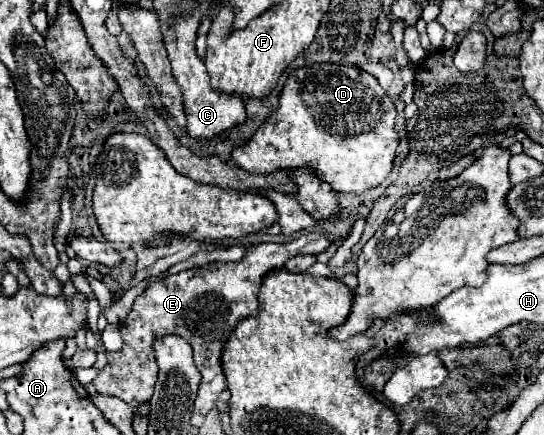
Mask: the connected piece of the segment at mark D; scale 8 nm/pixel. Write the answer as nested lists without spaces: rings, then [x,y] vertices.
[[[303,66],[289,74],[279,98],[279,108],[267,118],[263,126],[259,126],[259,130],[245,146],[233,152],[233,160],[239,168],[251,174],[271,174],[277,170],[307,168],[315,176],[319,176],[319,180],[327,182],[335,192],[363,194],[365,190],[377,188],[393,168],[395,150],[399,146],[395,116],[395,104],[371,74],[355,66]]]

